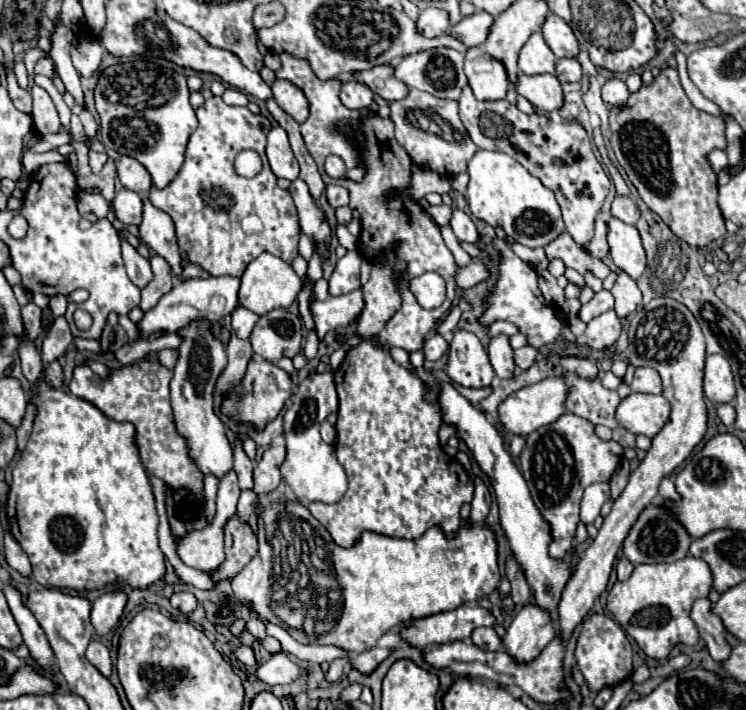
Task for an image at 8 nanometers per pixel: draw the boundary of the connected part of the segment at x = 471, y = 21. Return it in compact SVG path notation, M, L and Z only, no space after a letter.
M476 12L464 18L460 24L452 26L452 36L456 36L466 46L480 46L488 38L494 18L488 12Z

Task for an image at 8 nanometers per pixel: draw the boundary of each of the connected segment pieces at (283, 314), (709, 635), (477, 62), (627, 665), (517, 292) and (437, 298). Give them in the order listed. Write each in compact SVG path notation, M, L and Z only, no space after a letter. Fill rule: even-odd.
M284 308L260 316L250 334L252 350L268 362L276 362L282 356L294 358L300 352L300 340L302 340L300 316Z
M708 598L704 600L696 600L692 606L692 620L696 622L696 628L704 640L704 644L708 646L710 656L722 664L728 660L730 656L730 644L726 642L726 628L720 620L720 616L716 616L712 610L712 604Z
M470 48L466 52L464 72L468 84L478 100L502 100L508 94L510 82L504 64L494 60L482 48Z
M588 614L582 622L582 632L576 644L576 664L592 692L628 680L632 674L632 646L622 626L606 614Z
M496 238L494 246L500 248L500 252L502 252L500 278L498 278L498 284L496 284L494 292L490 294L490 308L484 312L484 316L480 318L480 322L486 324L486 326L490 326L494 320L512 322L512 324L516 324L520 328L522 334L528 336L528 344L534 346L534 348L542 348L544 344L550 344L556 338L560 338L564 322L560 320L560 316L556 314L556 310L550 304L546 304L540 288L538 288L538 276L536 276L534 268L528 266L526 262L522 262L506 246L504 240Z
M436 272L422 274L422 276L414 278L410 288L412 288L418 304L422 308L428 308L428 310L430 308L438 308L444 302L444 298L446 298L446 282Z

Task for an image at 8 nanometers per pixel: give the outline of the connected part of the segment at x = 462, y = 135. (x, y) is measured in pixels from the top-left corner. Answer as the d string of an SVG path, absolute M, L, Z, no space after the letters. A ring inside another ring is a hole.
M410 90L410 94L404 100L398 100L398 102L390 104L390 118L396 124L396 140L398 140L398 144L406 148L406 152L410 154L414 164L420 166L420 168L428 168L428 170L432 170L432 172L436 172L440 176L452 178L452 176L464 172L468 160L478 152L478 146L472 142L472 138L468 136L464 124L460 122L458 102L454 102L454 100L442 100L442 98L436 98L436 96L432 96L428 92L422 92L422 90ZM416 110L438 114L444 122L454 126L456 140L448 142L438 134L432 134L432 132L426 132L426 130L418 128L418 124L410 118Z

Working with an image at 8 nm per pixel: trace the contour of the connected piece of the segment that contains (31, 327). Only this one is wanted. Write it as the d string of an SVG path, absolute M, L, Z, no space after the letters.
M28 302L26 306L22 306L22 320L24 320L24 326L26 326L26 332L32 340L36 340L36 336L40 334L42 330L42 310Z

